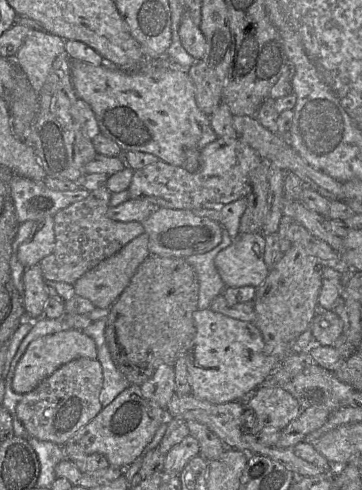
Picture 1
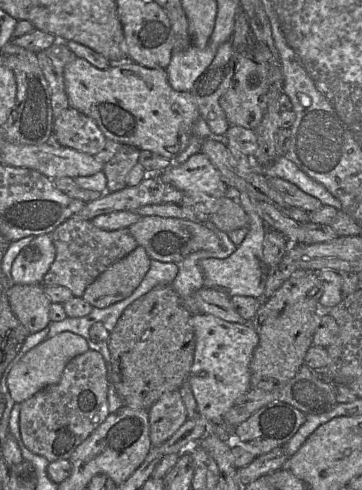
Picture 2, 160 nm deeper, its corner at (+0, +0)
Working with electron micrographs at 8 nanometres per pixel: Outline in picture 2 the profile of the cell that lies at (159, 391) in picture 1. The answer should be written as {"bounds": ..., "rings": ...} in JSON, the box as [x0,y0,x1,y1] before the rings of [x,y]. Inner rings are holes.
{"bounds":[148,390,188,446],"rings":[[[179,390],[164,393],[148,410],[148,418],[153,446],[170,439],[188,419]]]}

